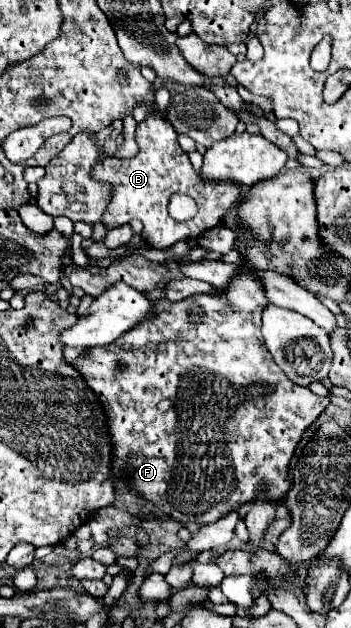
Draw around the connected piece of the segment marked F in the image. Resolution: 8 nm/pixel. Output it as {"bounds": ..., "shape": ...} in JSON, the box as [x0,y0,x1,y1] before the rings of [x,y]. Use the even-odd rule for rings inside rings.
{"bounds":[70,273,330,527],"shape":[[[236,273],[232,277],[230,285],[224,291],[220,291],[218,295],[202,293],[202,295],[192,295],[178,303],[160,299],[158,303],[154,303],[154,313],[156,313],[154,319],[142,321],[140,325],[136,325],[134,329],[130,329],[128,333],[124,333],[122,337],[112,341],[110,345],[86,349],[84,355],[80,355],[78,359],[74,359],[70,363],[84,377],[88,387],[96,393],[98,401],[106,413],[106,425],[108,425],[110,447],[112,447],[112,469],[118,473],[120,479],[124,479],[132,487],[134,493],[148,499],[164,515],[172,517],[174,521],[178,521],[182,525],[196,523],[202,527],[202,525],[214,523],[214,521],[222,519],[224,515],[228,515],[230,511],[236,511],[238,507],[242,507],[246,503],[252,503],[260,491],[264,493],[264,497],[268,501],[282,501],[292,487],[292,481],[288,479],[290,459],[292,459],[304,431],[324,413],[324,409],[330,403],[328,397],[318,397],[308,387],[294,385],[282,373],[282,369],[278,369],[278,365],[274,365],[270,353],[266,353],[266,347],[262,345],[262,339],[260,339],[260,325],[262,325],[260,317],[262,317],[262,311],[266,309],[266,305],[268,305],[268,297],[264,293],[264,285],[262,285],[260,277],[254,277],[252,273]],[[118,361],[124,361],[126,369],[118,369]]]}

